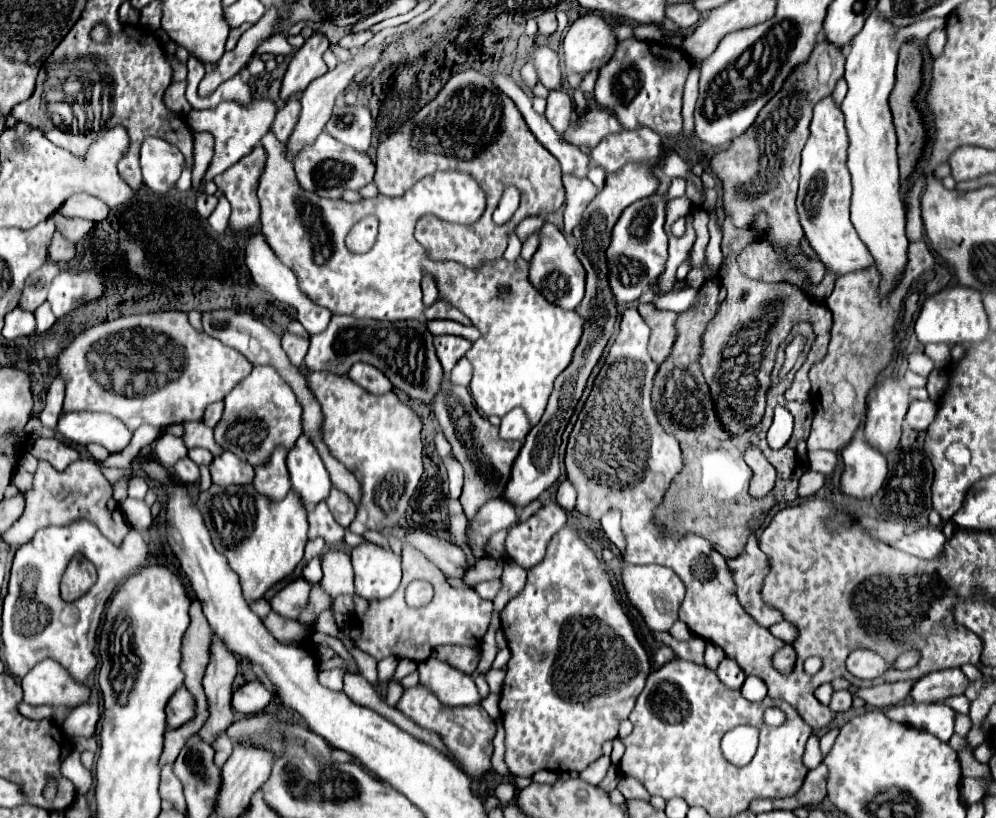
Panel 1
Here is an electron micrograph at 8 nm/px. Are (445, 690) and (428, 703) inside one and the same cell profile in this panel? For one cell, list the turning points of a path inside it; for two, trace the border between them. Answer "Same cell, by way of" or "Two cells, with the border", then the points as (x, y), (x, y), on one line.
Two cells, with the border (419, 683), (422, 683), (426, 688), (429, 688), (429, 691), (432, 691), (440, 699), (440, 702), (442, 704), (451, 707), (479, 705)

